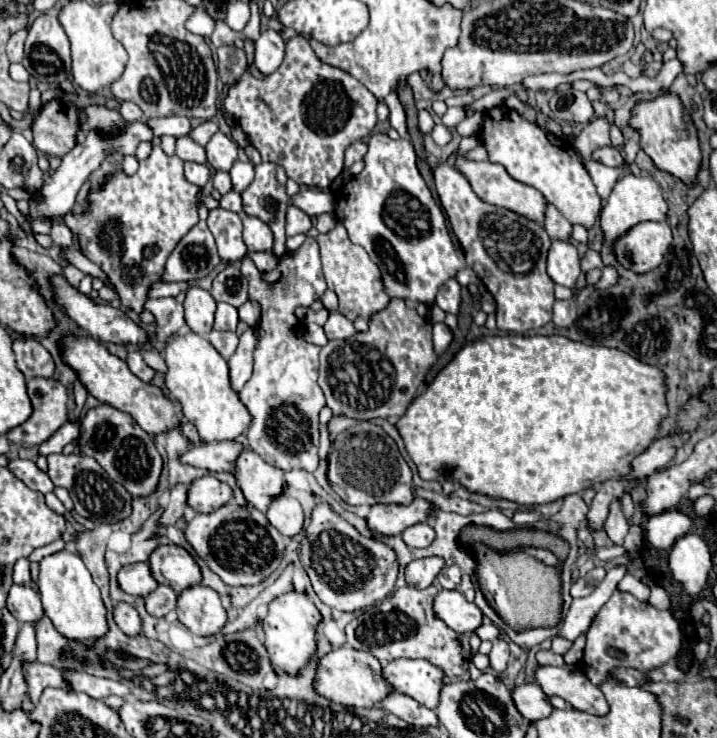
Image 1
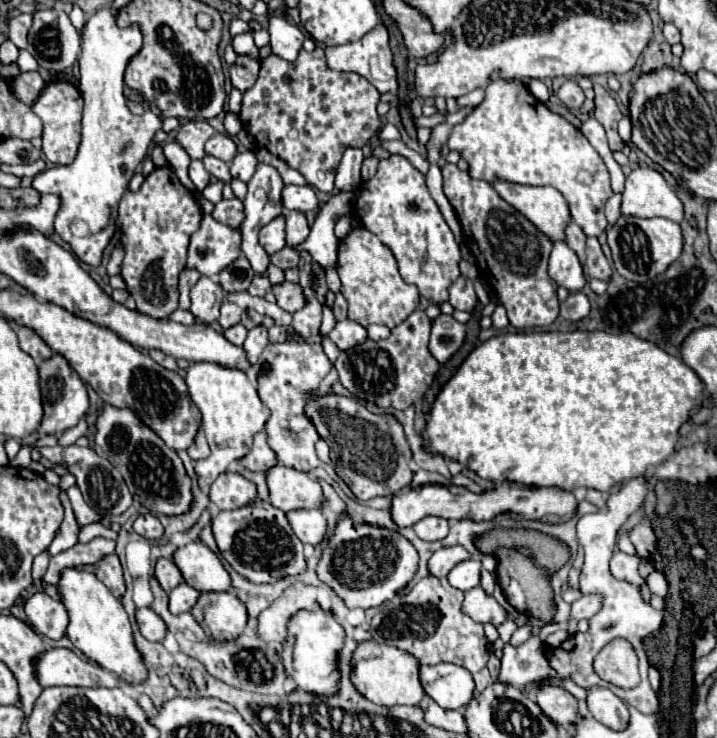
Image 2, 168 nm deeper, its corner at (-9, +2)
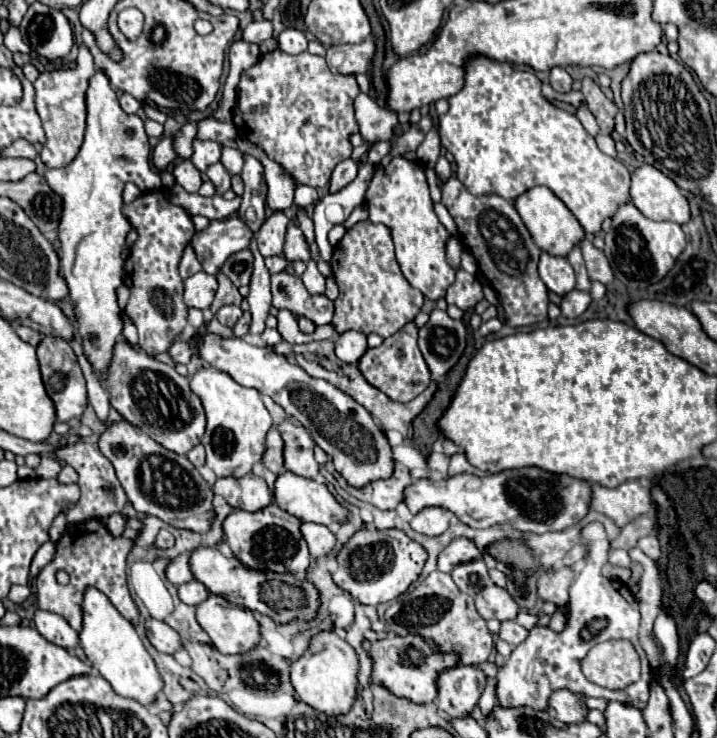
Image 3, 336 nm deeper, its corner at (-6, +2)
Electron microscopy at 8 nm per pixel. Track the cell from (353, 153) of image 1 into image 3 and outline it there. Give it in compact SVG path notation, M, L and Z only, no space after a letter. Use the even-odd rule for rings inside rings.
M351 158L341 160L341 162L335 166L333 174L331 174L329 192L339 192L339 190L345 188L349 182L353 182L355 176L357 176L357 168L359 168L359 166L357 166L355 160L351 160Z

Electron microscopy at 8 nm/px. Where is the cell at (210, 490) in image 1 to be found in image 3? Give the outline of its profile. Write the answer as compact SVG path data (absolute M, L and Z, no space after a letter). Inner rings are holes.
M259 476L241 478L217 478L213 486L215 496L223 496L225 502L239 510L261 510L271 502L271 490Z

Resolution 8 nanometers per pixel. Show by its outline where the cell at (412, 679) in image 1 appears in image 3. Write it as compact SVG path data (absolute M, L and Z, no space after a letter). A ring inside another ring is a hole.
M477 666L445 668L437 678L437 706L447 716L469 716L485 688L485 676Z

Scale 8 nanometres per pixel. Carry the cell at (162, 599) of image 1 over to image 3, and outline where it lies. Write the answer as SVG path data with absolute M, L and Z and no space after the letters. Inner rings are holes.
M191 580L187 584L181 584L177 588L177 594L179 594L179 600L183 604L189 604L189 606L197 606L199 602L203 602L209 596L207 588L201 582L197 582L197 580Z

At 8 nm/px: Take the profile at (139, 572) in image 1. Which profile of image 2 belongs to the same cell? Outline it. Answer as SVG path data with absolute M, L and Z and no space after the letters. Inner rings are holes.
M160 558L156 562L156 578L166 592L174 590L178 584L184 582L182 572L178 570L178 566L174 564L174 560L168 560L168 558Z

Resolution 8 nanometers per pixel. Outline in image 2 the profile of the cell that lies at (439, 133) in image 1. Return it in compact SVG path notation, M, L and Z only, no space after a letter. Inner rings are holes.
M500 78L486 86L484 100L464 118L462 124L456 124L450 138L448 148L456 150L468 162L468 174L476 180L486 180L488 184L496 180L528 184L528 186L544 186L550 184L564 194L570 202L574 222L584 230L586 236L600 236L606 230L604 204L614 194L610 188L610 174L606 164L594 146L586 140L586 136L572 126L564 116L550 112L540 100L536 100L528 86L518 78Z

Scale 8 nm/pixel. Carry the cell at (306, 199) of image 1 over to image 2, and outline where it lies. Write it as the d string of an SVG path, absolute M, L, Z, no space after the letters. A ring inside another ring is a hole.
M286 184L282 190L282 206L286 210L298 210L298 212L308 212L308 210L318 210L318 198L310 186L292 186Z

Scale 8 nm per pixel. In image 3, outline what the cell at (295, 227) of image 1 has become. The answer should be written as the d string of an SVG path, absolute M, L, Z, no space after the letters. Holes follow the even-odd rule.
M291 222L287 226L287 236L285 236L285 258L287 260L303 260L307 262L309 260L309 246L303 238L303 232L301 228Z

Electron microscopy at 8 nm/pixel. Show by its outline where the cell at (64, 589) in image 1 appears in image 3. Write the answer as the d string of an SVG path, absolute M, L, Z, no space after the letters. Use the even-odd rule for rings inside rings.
M89 586L83 594L83 628L79 632L79 644L85 650L87 660L93 662L95 670L113 686L113 690L125 698L133 698L143 706L149 706L163 688L163 680L155 668L153 658L147 654L141 638L137 636L133 624L125 620L111 600Z

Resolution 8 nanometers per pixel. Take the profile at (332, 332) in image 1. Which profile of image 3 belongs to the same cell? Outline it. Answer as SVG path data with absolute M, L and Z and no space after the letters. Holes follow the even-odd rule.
M347 330L339 334L339 338L335 340L335 354L339 360L347 364L357 364L357 360L365 354L365 350L367 350L367 336L363 332Z

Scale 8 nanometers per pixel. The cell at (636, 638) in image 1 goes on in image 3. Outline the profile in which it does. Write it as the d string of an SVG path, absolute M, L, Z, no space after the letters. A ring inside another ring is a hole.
M591 522L583 526L581 538L585 542L587 556L585 556L583 570L577 574L575 582L569 588L567 626L559 634L553 632L551 628L535 626L529 638L511 652L511 656L499 668L499 674L497 674L497 698L501 706L529 706L533 710L545 710L549 694L559 688L567 688L583 696L617 700L637 710L643 710L647 706L649 684L651 684L651 664L639 642L639 620L641 620L639 604L635 602L633 594L627 590L625 584L613 582L601 576L601 568L603 564L607 564L607 556L609 556L609 540L607 540L603 524ZM613 638L631 640L635 650L641 656L641 680L631 684L627 690L607 690L589 682L585 676L581 676L581 660L587 656L587 652L595 644L613 640Z

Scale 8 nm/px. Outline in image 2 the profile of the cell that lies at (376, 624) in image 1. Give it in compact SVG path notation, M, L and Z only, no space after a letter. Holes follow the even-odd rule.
M426 576L400 600L380 606L380 612L370 624L372 638L400 650L410 650L422 664L452 662L464 666L472 674L480 672L492 654L492 644L482 624L462 612L462 598L464 592L452 588L448 578Z

